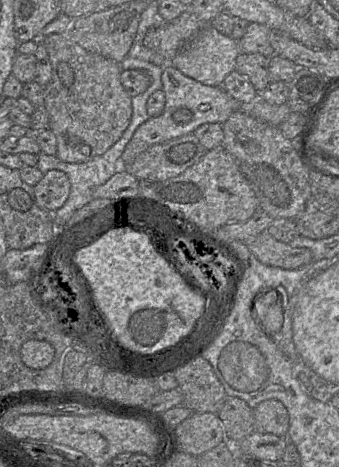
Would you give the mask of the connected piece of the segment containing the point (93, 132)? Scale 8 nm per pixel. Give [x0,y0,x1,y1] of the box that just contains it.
[39,34,132,163]

